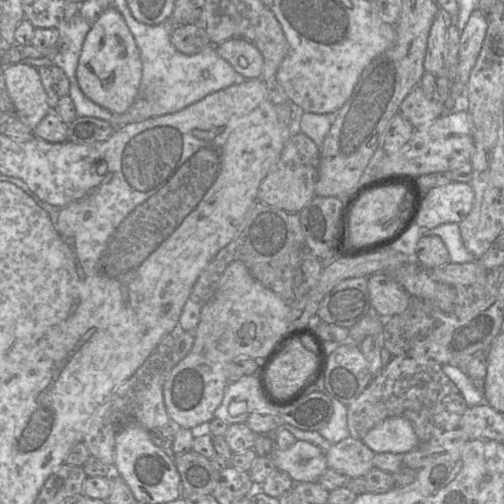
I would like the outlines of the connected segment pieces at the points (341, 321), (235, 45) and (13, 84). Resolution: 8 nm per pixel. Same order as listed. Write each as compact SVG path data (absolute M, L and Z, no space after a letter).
M360 276L336 285L321 301L317 317L330 325L350 328L372 312L368 277Z
M232 38L214 45L218 55L245 79L261 79L264 60L260 51L244 38Z
M18 63L3 70L7 92L18 117L31 130L50 112L36 68Z

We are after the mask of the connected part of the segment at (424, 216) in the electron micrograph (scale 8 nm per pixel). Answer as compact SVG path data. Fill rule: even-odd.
M450 182L447 185L432 188L426 194L419 194L419 202L412 220L422 229L432 229L446 223L459 224L472 210L475 193L469 183Z

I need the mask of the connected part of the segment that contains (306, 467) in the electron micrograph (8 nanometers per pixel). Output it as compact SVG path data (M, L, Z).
M296 440L285 450L274 447L269 457L276 468L287 473L294 483L317 482L319 476L328 469L325 452L304 440Z

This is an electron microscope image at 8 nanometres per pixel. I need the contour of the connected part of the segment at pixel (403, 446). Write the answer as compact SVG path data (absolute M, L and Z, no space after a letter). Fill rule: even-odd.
M392 417L382 421L368 431L361 441L375 454L404 454L420 445L411 422L403 417Z

